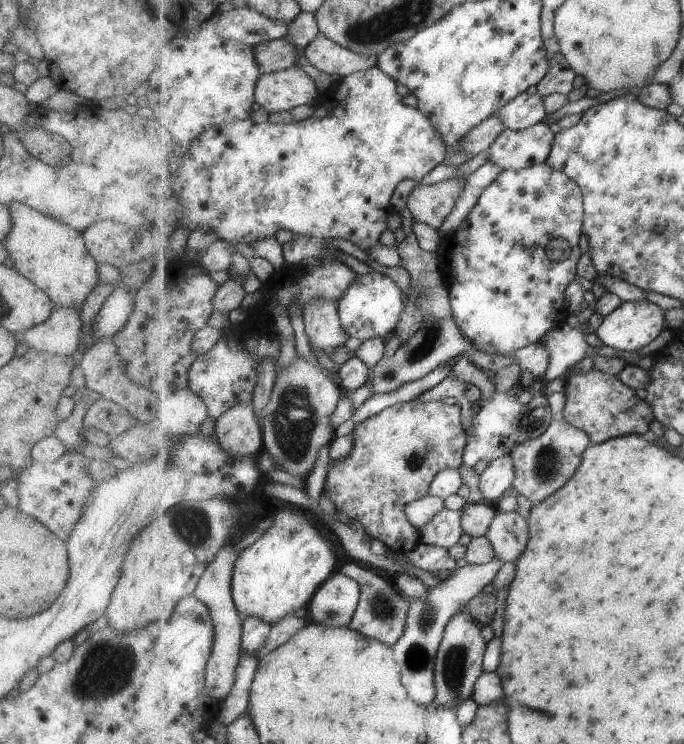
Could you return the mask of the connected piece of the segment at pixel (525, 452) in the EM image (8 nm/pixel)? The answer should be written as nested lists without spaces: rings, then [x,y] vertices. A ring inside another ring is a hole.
[[[551,393],[548,399],[553,413],[551,426],[541,436],[517,444],[512,454],[515,464],[513,487],[533,505],[541,504],[575,476],[583,462],[584,452],[593,444],[588,432],[565,420],[566,393]]]

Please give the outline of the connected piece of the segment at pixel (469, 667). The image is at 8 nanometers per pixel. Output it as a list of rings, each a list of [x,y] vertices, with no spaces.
[[[466,610],[455,614],[447,624],[443,642],[438,650],[434,672],[437,688],[435,704],[459,706],[463,700],[473,699],[475,684],[484,672],[485,652],[487,652],[487,640],[481,634],[481,625]]]

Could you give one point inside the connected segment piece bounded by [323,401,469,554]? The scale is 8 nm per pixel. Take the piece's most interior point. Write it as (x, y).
(398, 453)

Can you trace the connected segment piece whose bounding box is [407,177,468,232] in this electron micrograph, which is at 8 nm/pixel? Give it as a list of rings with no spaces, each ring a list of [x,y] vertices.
[[[452,178],[423,185],[417,182],[407,199],[407,208],[413,220],[428,224],[437,232],[453,212],[461,192],[467,188],[467,179]]]

